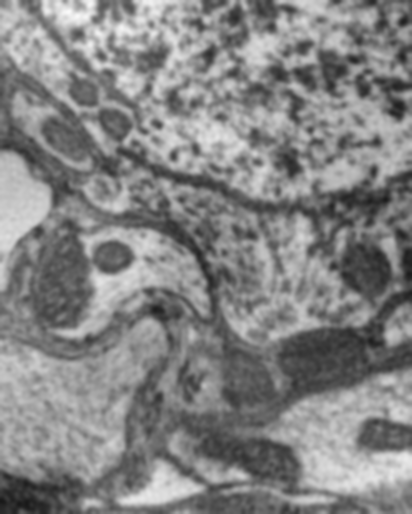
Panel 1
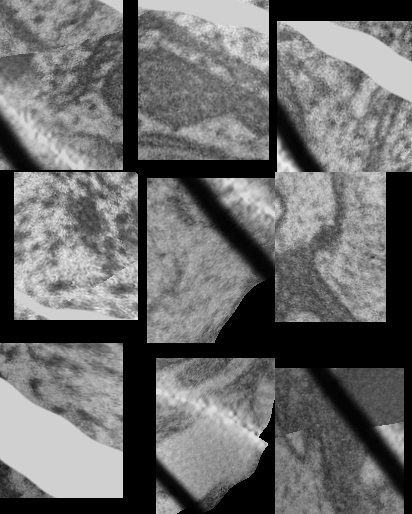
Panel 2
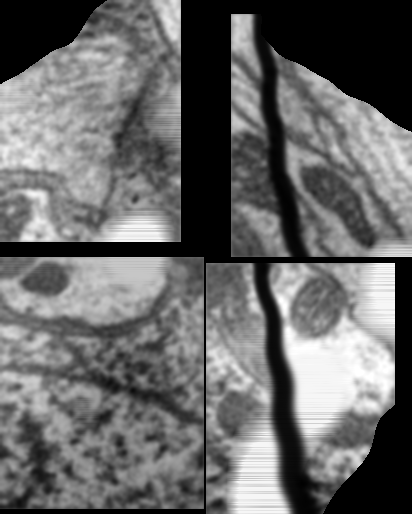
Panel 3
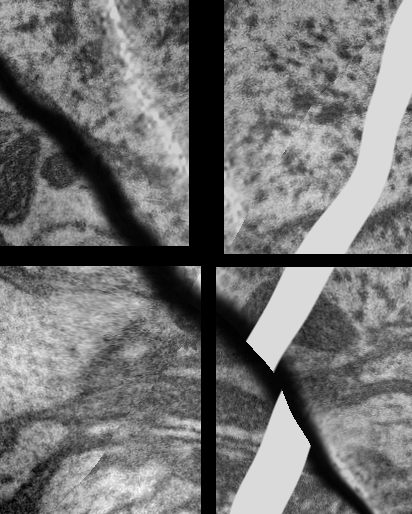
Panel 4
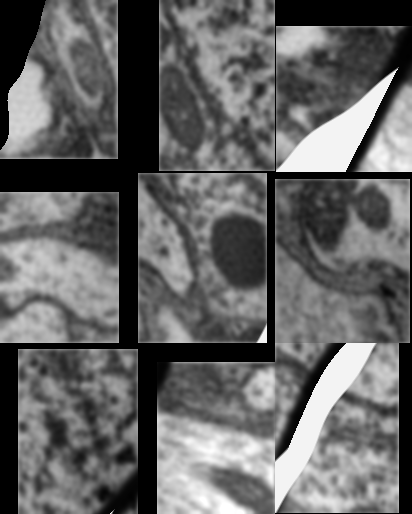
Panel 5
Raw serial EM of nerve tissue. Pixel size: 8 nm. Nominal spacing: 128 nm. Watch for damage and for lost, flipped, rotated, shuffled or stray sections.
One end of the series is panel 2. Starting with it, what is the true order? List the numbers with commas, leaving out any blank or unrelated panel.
2, 5, 1, 4, 3

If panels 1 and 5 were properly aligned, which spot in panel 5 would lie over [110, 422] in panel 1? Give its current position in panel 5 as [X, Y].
[325, 334]

